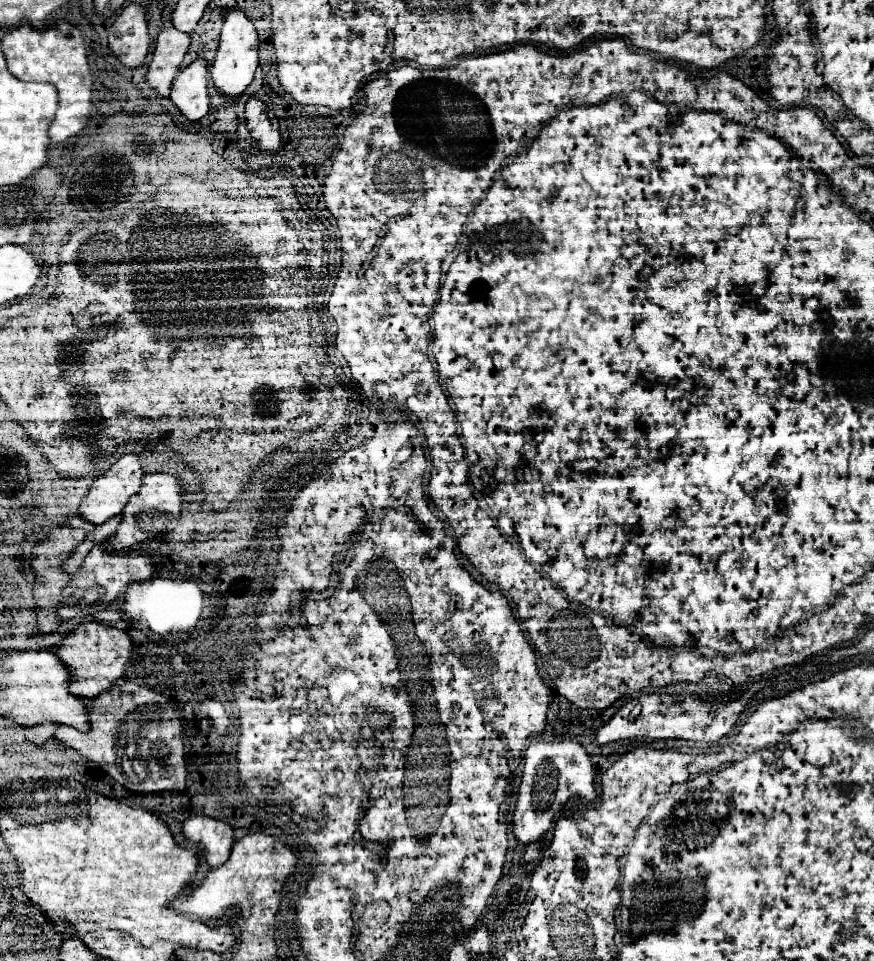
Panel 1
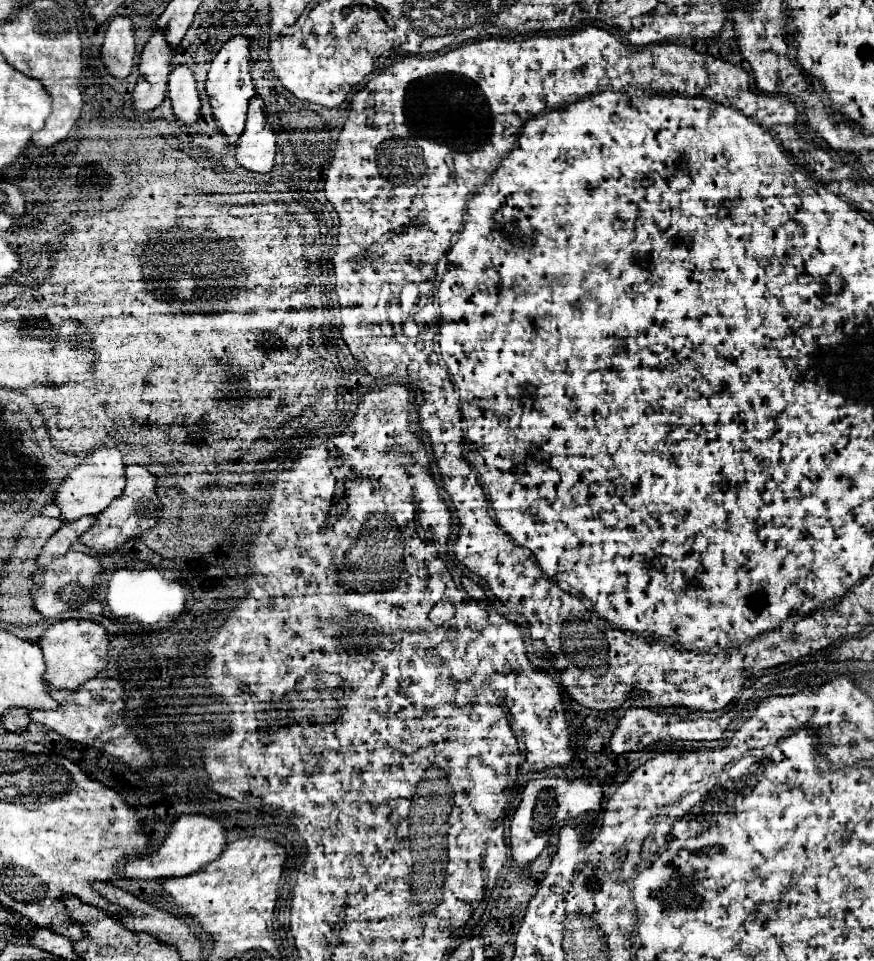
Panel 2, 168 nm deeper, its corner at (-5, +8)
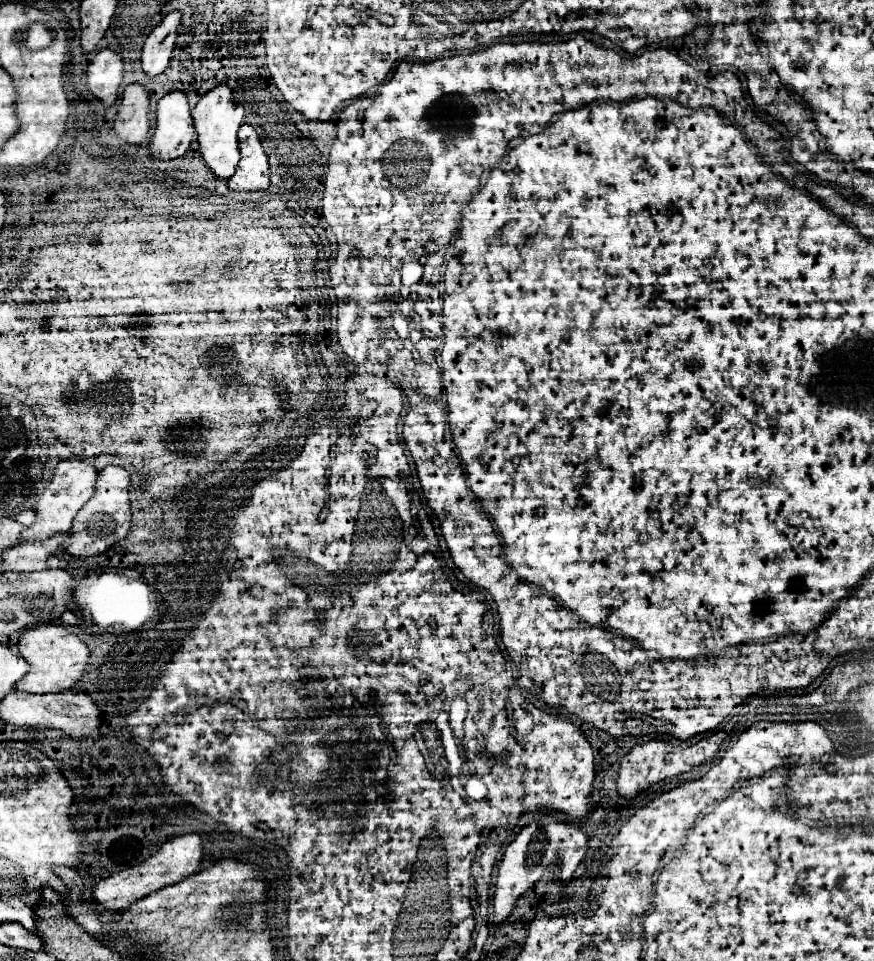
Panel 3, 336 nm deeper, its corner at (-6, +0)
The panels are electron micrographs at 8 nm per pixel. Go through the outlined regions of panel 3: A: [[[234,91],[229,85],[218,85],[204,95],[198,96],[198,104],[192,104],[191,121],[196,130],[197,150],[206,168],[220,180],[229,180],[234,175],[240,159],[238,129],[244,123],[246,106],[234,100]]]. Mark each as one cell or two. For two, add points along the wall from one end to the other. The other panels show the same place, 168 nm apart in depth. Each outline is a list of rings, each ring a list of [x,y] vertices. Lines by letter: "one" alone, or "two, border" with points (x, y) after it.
A: one

